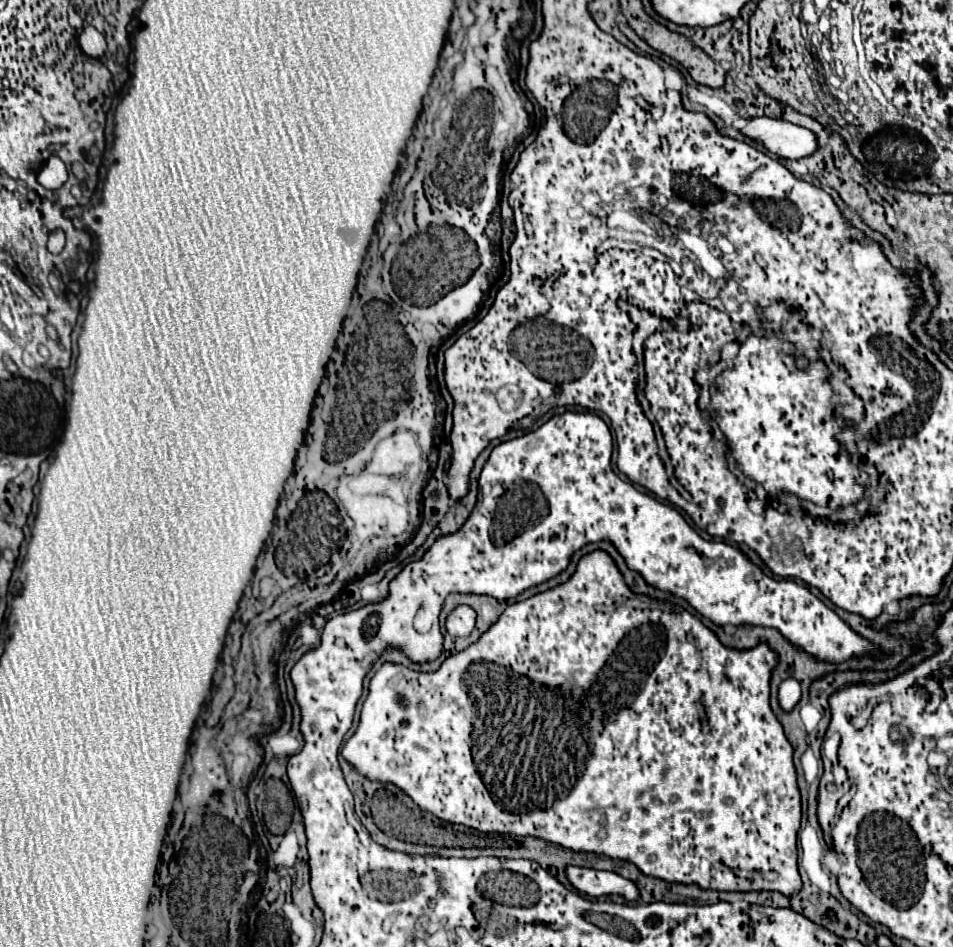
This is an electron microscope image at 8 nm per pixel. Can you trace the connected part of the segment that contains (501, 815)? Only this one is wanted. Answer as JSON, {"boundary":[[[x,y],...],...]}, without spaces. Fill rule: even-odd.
{"boundary":[[[594,551],[594,553],[590,553],[590,555],[586,555],[586,557],[582,557],[580,559],[580,563],[578,563],[578,569],[576,569],[576,573],[570,577],[570,581],[568,583],[564,583],[564,585],[558,585],[556,589],[550,589],[550,591],[546,591],[546,593],[538,593],[536,597],[530,597],[530,599],[526,599],[526,601],[520,601],[520,603],[514,603],[514,605],[510,605],[504,613],[502,613],[502,617],[474,643],[474,645],[470,645],[468,649],[464,649],[464,651],[460,651],[458,655],[454,655],[454,657],[448,657],[446,661],[444,661],[444,665],[438,669],[438,671],[434,671],[434,673],[418,673],[418,671],[412,671],[412,669],[404,669],[404,667],[400,667],[400,665],[390,665],[390,663],[386,663],[376,675],[374,675],[374,679],[372,679],[372,683],[370,683],[370,693],[368,693],[368,699],[366,699],[366,703],[364,703],[364,707],[362,707],[362,713],[360,713],[360,725],[358,725],[358,729],[356,729],[356,733],[346,741],[346,745],[344,745],[344,749],[342,749],[342,755],[344,755],[344,759],[348,761],[348,763],[352,763],[354,767],[356,767],[356,771],[360,771],[364,777],[368,777],[368,779],[378,779],[378,781],[382,781],[382,783],[386,783],[386,781],[392,781],[396,787],[400,787],[402,791],[406,791],[412,799],[414,799],[414,803],[420,807],[420,809],[424,809],[424,811],[430,811],[432,815],[436,815],[436,817],[440,817],[440,819],[446,819],[446,821],[450,821],[450,823],[458,823],[458,825],[466,825],[466,827],[472,827],[472,829],[478,829],[480,833],[510,833],[510,835],[516,835],[516,837],[526,837],[526,835],[532,835],[532,837],[540,837],[540,839],[544,839],[544,841],[552,841],[552,843],[556,843],[556,845],[562,845],[562,847],[566,847],[566,849],[572,849],[572,851],[594,851],[594,853],[600,853],[600,855],[608,855],[608,857],[612,857],[612,859],[624,859],[624,861],[632,861],[634,865],[638,865],[638,869],[640,871],[644,871],[646,875],[652,875],[652,877],[660,877],[660,879],[664,879],[664,881],[672,881],[672,883],[696,883],[696,885],[700,885],[702,889],[718,889],[718,891],[780,891],[780,893],[786,893],[786,895],[792,895],[792,893],[796,893],[796,891],[800,891],[800,887],[802,887],[802,881],[800,881],[800,875],[798,875],[798,847],[796,847],[796,833],[798,833],[798,827],[800,827],[800,789],[798,789],[798,783],[796,783],[796,767],[794,767],[794,761],[792,761],[792,757],[794,757],[794,749],[792,749],[792,745],[788,743],[788,739],[784,737],[784,731],[782,731],[782,725],[778,723],[778,719],[774,717],[774,713],[772,713],[772,709],[770,709],[770,671],[772,671],[772,667],[776,665],[776,653],[766,645],[766,643],[760,643],[758,647],[754,647],[754,649],[750,649],[750,651],[736,651],[736,649],[726,649],[720,641],[718,641],[718,637],[708,629],[708,627],[704,627],[702,623],[700,623],[700,619],[696,619],[694,615],[690,615],[690,613],[686,613],[684,609],[672,609],[672,605],[668,605],[668,603],[658,603],[658,601],[654,601],[656,605],[650,605],[650,599],[648,597],[636,597],[628,587],[626,587],[626,583],[622,581],[622,575],[620,575],[620,571],[616,569],[616,565],[614,565],[614,561],[604,553],[604,551]],[[600,577],[608,577],[608,581],[602,581]],[[518,657],[540,657],[540,685],[544,685],[544,687],[548,687],[548,689],[542,689],[544,693],[540,693],[540,695],[544,695],[544,697],[538,697],[538,693],[536,693],[536,689],[538,689],[538,683],[536,683],[536,671],[530,671],[530,667],[528,667],[528,661],[518,661]],[[556,691],[560,691],[560,735],[556,735],[556,733],[550,733],[550,731],[554,731],[552,729],[552,711],[546,707],[546,709],[540,709],[540,727],[544,727],[544,731],[548,731],[546,735],[554,735],[554,737],[542,737],[542,769],[538,767],[538,769],[528,769],[528,773],[526,775],[520,775],[520,771],[522,771],[522,759],[524,759],[524,755],[526,755],[526,751],[530,749],[528,745],[530,745],[530,739],[528,739],[528,735],[530,735],[530,731],[532,731],[532,727],[534,727],[534,719],[538,717],[536,715],[536,711],[538,711],[538,705],[542,705],[542,701],[550,701],[550,699],[546,699],[546,697],[558,697],[556,695]],[[698,699],[702,699],[702,703],[704,703],[704,709],[706,709],[706,719],[708,719],[708,725],[710,725],[710,731],[708,733],[704,733],[702,731],[702,723],[700,723],[700,715],[698,715],[698,709],[696,709],[696,703],[698,703]],[[574,767],[584,767],[584,771],[578,775],[578,777],[574,777]]]}

